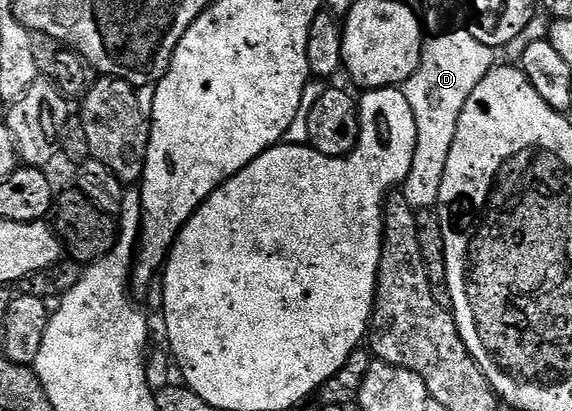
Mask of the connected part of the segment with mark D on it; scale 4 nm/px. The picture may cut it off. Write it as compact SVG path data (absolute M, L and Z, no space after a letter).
M460 26L460 28L454 29L453 32L439 32L435 33L437 36L433 40L431 37L425 43L424 53L420 59L418 70L402 86L402 90L406 94L406 102L410 102L410 110L414 110L414 122L418 122L418 146L414 146L414 166L410 166L410 174L404 179L402 191L408 205L417 210L421 208L435 209L438 202L438 194L442 190L442 178L446 174L446 158L450 158L450 146L454 146L454 130L458 126L458 118L462 114L462 106L466 106L466 98L470 98L470 94L474 94L474 86L478 86L478 82L482 82L482 78L486 78L486 74L494 66L494 60L492 60L492 56L494 56L493 48L482 46L482 42L478 42L478 38L474 38L474 34L470 34L467 27Z

